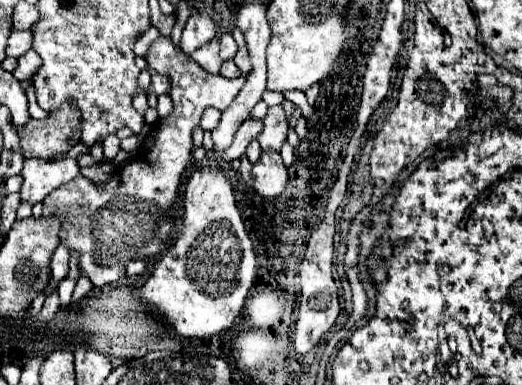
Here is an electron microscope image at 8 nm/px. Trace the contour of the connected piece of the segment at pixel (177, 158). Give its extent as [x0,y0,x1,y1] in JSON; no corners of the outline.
[42,37,246,287]

